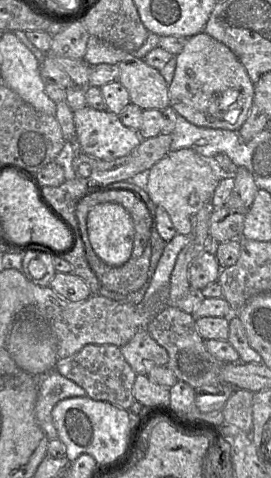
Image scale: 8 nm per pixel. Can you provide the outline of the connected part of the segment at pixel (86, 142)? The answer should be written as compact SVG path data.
M88 106L73 112L77 142L81 150L104 160L128 155L141 142L138 131L124 126L119 117L109 111L97 111Z

